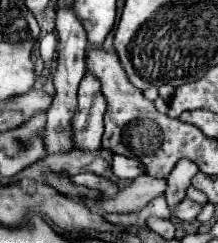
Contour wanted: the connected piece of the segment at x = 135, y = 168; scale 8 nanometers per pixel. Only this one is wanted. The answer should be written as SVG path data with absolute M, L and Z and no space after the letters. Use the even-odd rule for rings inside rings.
M113 155L113 161L111 161L111 171L115 177L119 179L137 179L141 173L143 173L143 165L137 161L137 159L129 159L125 155Z

